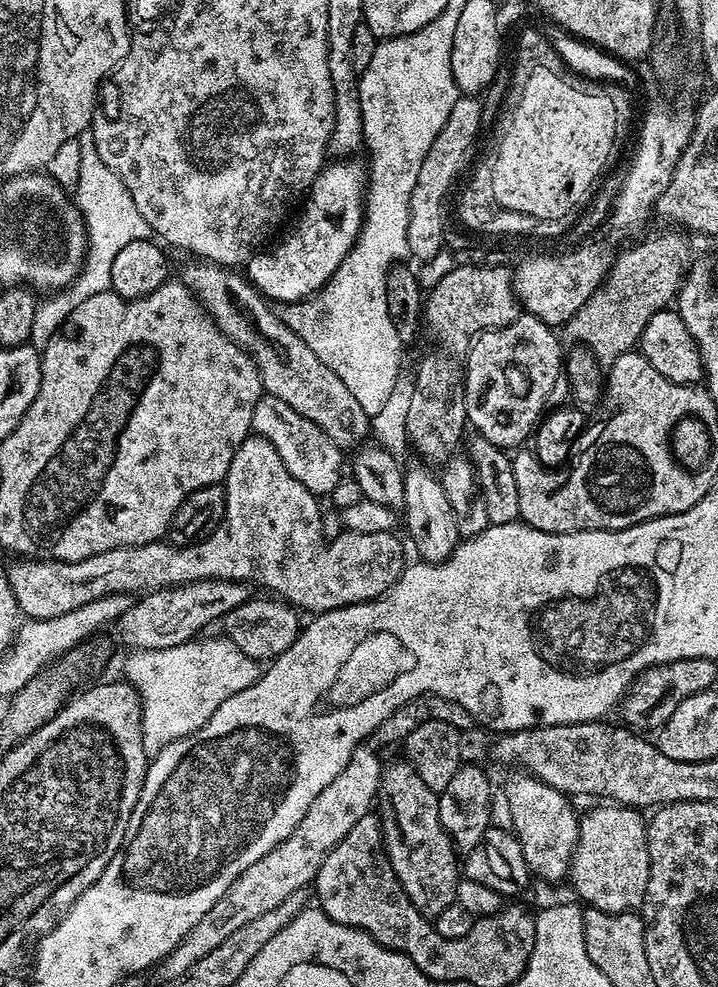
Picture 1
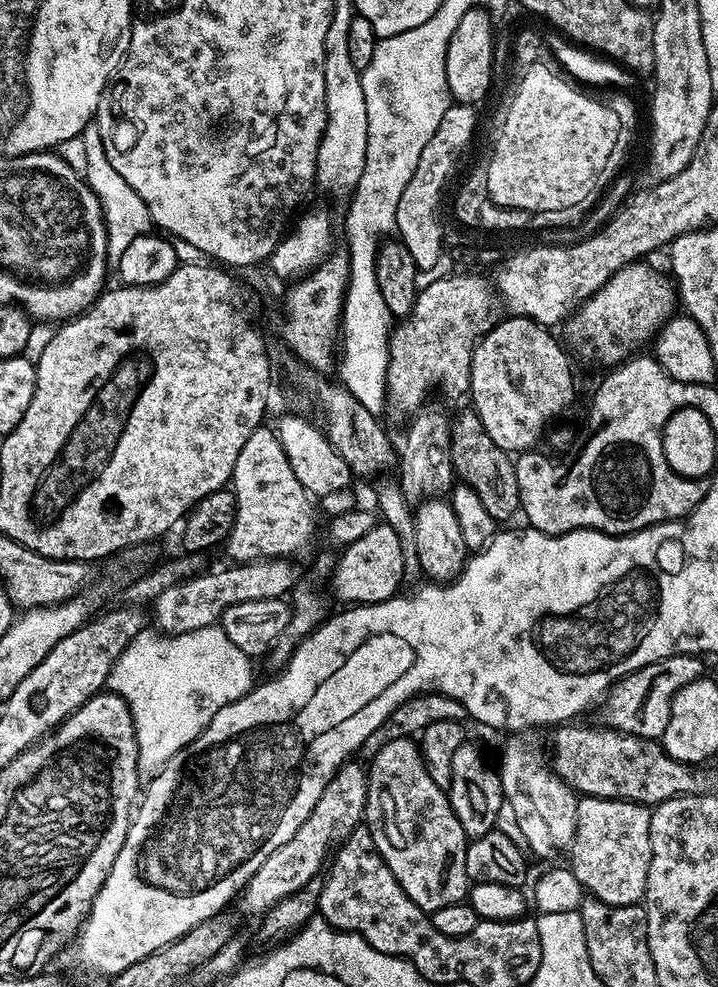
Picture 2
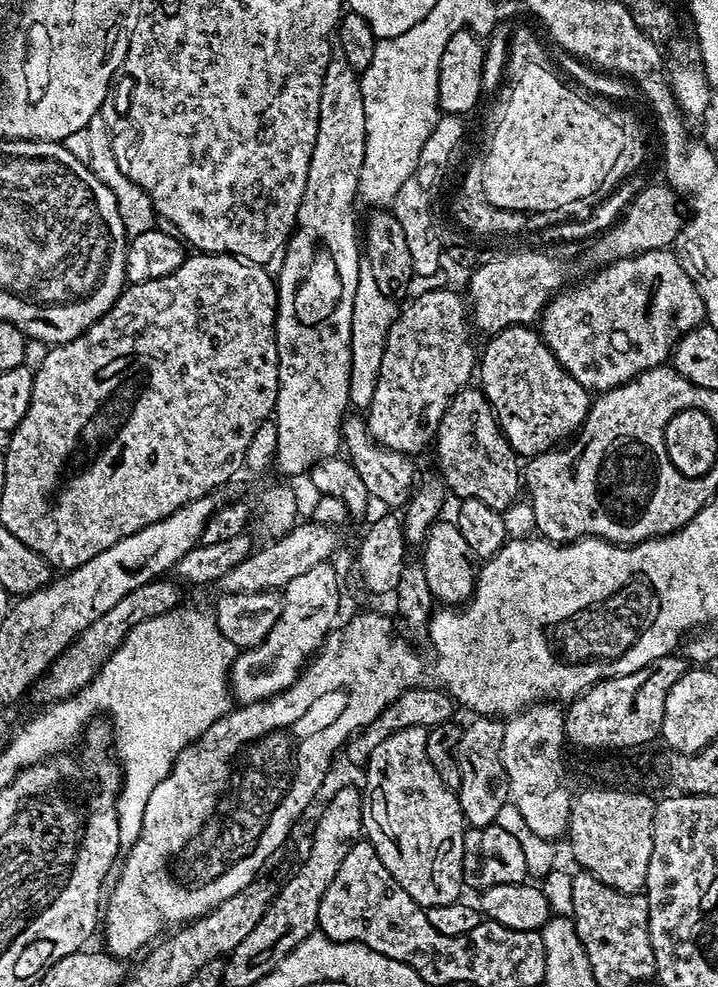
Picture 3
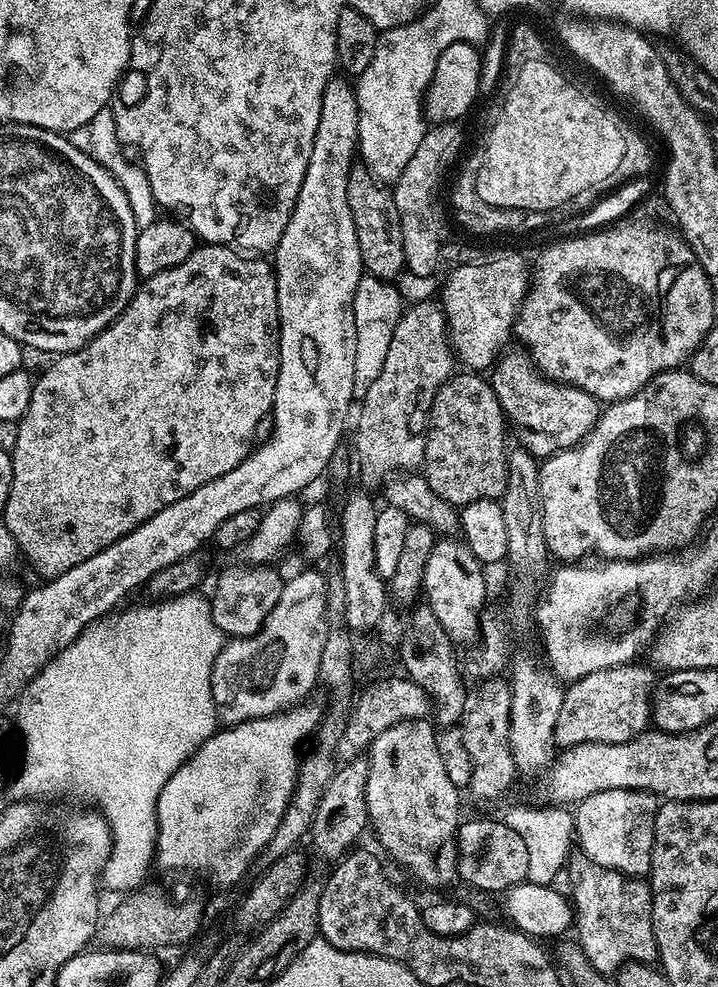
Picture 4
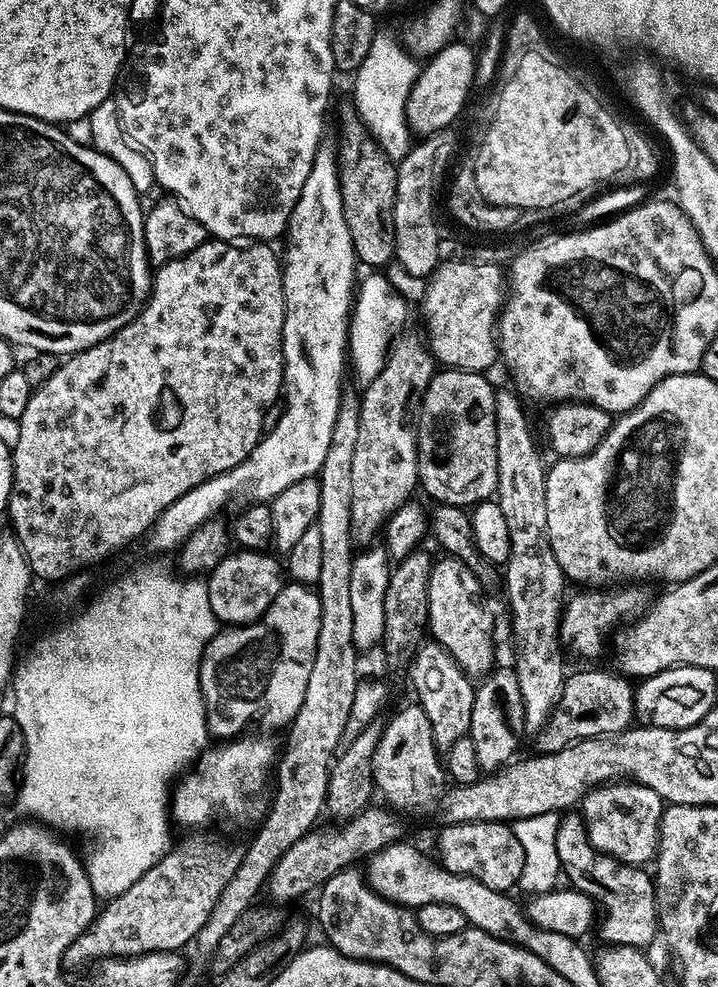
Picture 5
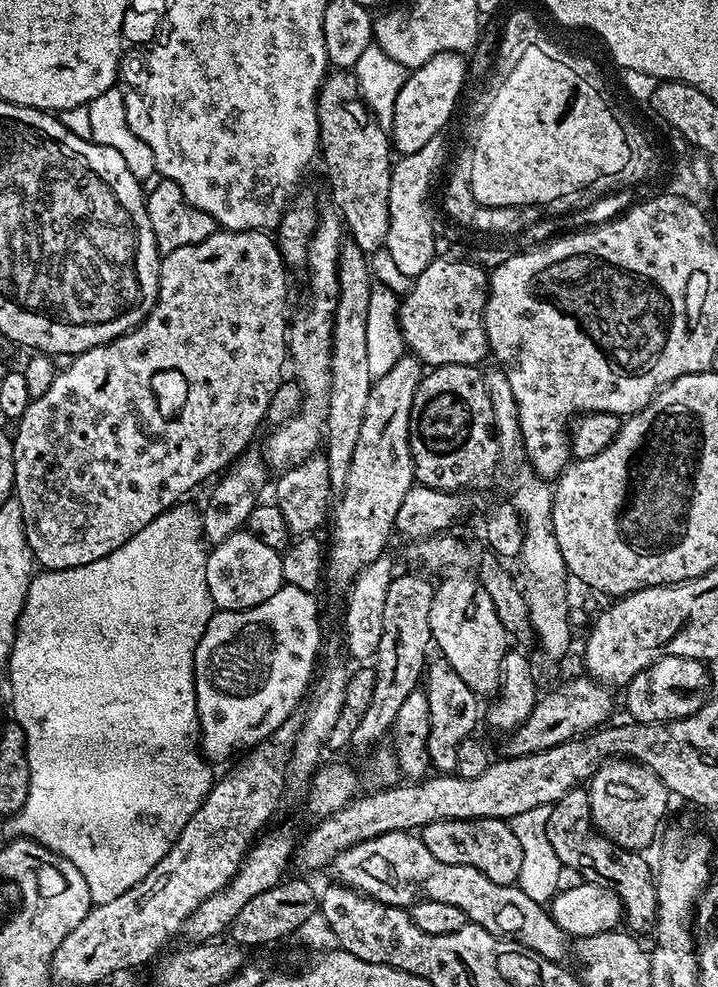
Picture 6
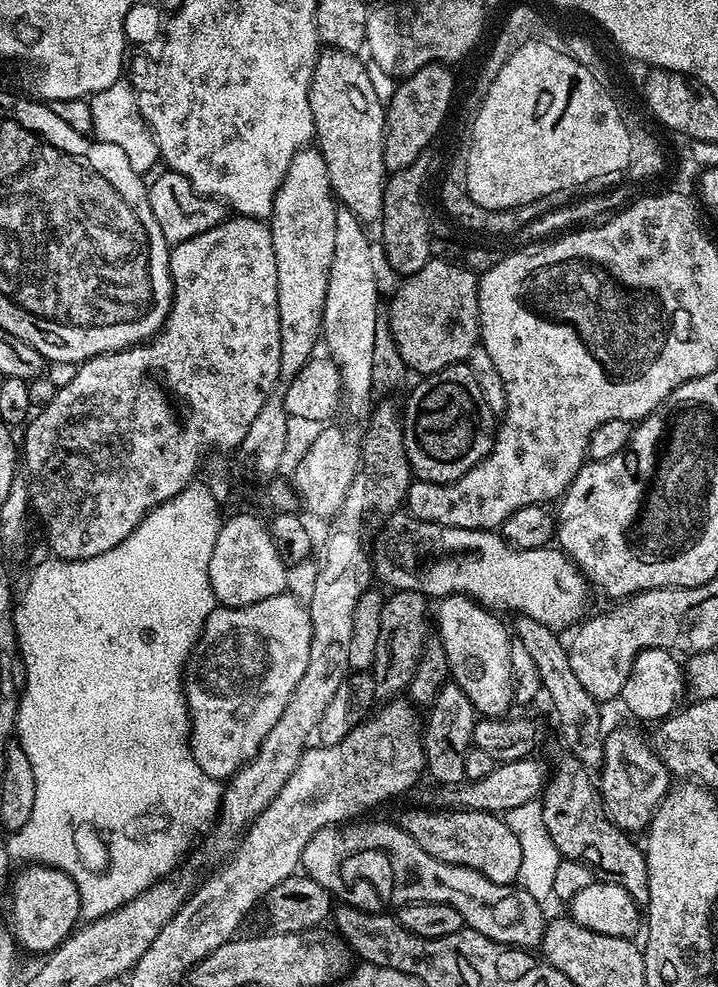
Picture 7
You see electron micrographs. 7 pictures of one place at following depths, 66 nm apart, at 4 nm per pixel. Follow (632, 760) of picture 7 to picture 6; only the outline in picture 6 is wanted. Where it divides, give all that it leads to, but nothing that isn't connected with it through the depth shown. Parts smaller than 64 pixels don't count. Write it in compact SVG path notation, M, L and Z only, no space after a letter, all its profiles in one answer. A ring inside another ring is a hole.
M613 758L592 775L586 791L596 829L626 852L640 852L656 836L668 812L668 788L651 770L623 758Z

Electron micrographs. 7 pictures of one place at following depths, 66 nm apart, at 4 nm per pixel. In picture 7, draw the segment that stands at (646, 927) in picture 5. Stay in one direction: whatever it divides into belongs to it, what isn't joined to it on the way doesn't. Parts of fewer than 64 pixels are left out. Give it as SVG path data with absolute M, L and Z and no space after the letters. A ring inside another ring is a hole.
M565 758L556 764L556 769L551 769L550 775L547 777L542 793L542 818L546 822L546 830L550 830L550 842L554 842L554 846L560 851L561 857L566 860L573 860L576 863L584 864L585 867L591 869L600 880L609 880L618 886L622 886L622 890L626 890L626 894L630 894L636 899L637 904L644 906L648 903L648 867L646 866L646 858L644 857L641 845L635 844L633 837L629 833L624 832L614 821L608 818L608 812L604 808L604 802L600 798L599 787L594 783L593 777L584 769L578 760L573 758Z

